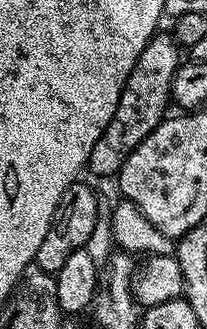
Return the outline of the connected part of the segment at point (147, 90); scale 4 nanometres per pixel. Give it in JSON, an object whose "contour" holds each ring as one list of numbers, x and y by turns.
{"contour":[[160,30,153,36,151,42,142,50,134,70,124,83,122,94,118,98,118,110,114,110,114,118,110,118,110,126,102,130,102,138,94,142,94,150,90,150,87,171,96,176,115,177,122,170,126,158,134,154,134,150,145,138,165,119,164,112,170,108,172,100,172,83,174,74,182,63,182,49,176,42,171,31]]}

